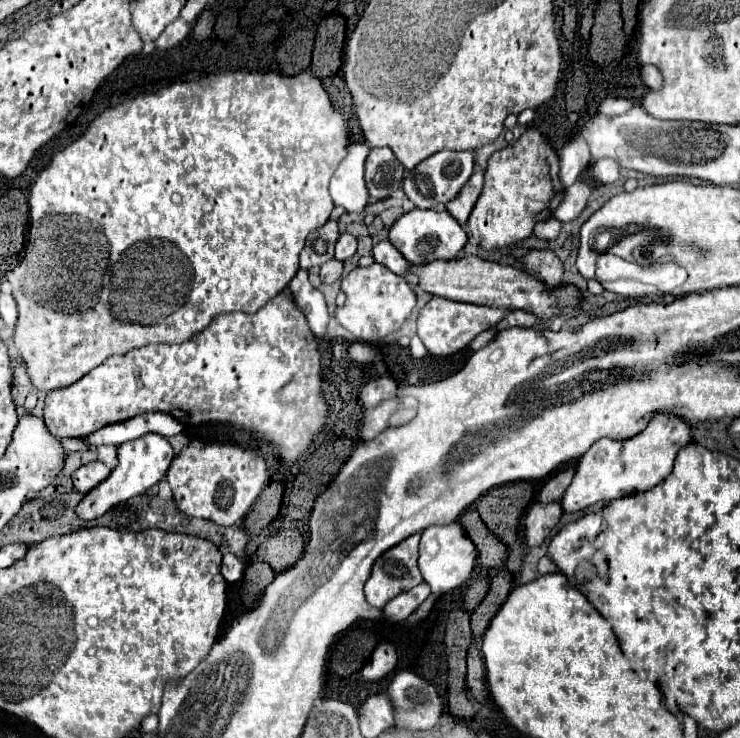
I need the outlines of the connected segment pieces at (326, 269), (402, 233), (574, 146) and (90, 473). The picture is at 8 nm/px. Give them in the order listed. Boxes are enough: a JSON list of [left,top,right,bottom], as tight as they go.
[[320,260,344,284],[390,208,466,264],[560,136,590,186],[72,462,110,494]]

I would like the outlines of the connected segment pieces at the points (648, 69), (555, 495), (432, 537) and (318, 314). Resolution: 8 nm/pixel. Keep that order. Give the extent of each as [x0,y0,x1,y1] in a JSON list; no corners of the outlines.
[[640,64,662,90],[540,468,574,504],[418,522,478,594],[290,270,328,338]]

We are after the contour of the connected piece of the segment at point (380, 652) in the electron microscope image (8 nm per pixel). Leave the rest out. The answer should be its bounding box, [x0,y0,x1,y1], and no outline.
[360,642,398,680]

